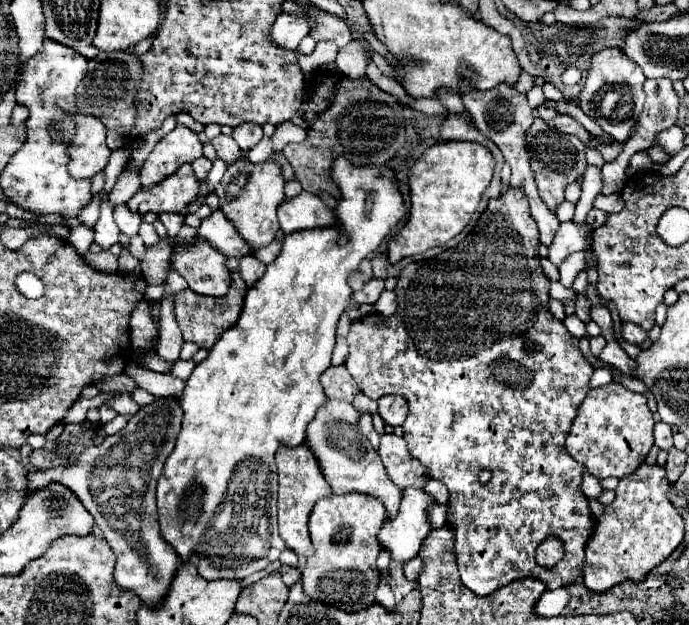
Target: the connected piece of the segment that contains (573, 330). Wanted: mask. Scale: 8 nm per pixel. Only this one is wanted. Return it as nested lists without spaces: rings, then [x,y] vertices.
[[[573,314],[573,316],[565,316],[563,324],[565,324],[565,328],[569,330],[569,334],[573,334],[575,338],[583,338],[583,336],[587,336],[587,332],[585,332],[585,324],[577,318],[577,314]]]

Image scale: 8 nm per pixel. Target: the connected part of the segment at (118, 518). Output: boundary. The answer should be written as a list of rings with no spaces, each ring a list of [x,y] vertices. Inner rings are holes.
[[[155,398],[151,404],[141,406],[121,432],[87,448],[75,464],[29,472],[31,492],[45,488],[49,482],[61,482],[81,498],[83,506],[93,514],[95,524],[103,530],[105,540],[117,554],[115,582],[121,588],[139,594],[147,606],[165,598],[169,578],[173,578],[173,570],[181,564],[179,554],[161,536],[155,504],[155,484],[167,456],[173,452],[181,420],[183,410],[179,398]]]

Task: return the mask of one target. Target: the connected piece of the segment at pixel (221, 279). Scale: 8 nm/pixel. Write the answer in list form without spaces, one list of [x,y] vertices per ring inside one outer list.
[[[195,242],[195,244],[177,246],[173,256],[171,256],[171,264],[187,280],[187,284],[193,292],[205,294],[205,296],[225,296],[227,294],[231,272],[225,268],[225,256],[217,250],[213,250],[209,244]]]

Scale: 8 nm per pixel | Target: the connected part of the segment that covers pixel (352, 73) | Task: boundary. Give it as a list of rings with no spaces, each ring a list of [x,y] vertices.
[[[351,40],[347,46],[343,46],[335,60],[337,68],[347,78],[365,78],[369,62],[371,62],[371,52],[359,40]]]

